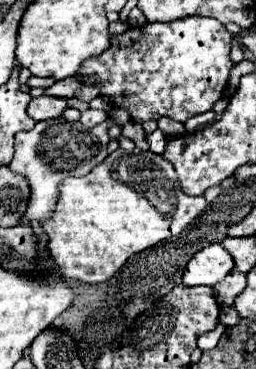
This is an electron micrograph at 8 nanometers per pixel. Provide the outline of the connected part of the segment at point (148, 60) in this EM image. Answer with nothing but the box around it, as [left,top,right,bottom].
[75,18,233,124]

